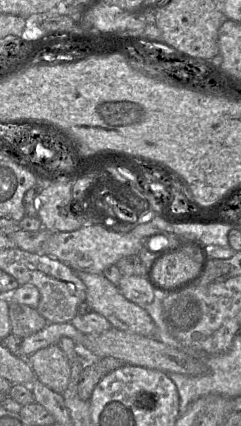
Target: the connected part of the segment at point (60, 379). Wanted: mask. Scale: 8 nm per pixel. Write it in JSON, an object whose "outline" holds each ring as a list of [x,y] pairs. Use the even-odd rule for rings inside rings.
{"outline":[[[51,345],[27,358],[36,378],[52,391],[62,394],[70,381],[70,362],[59,347]]]}

